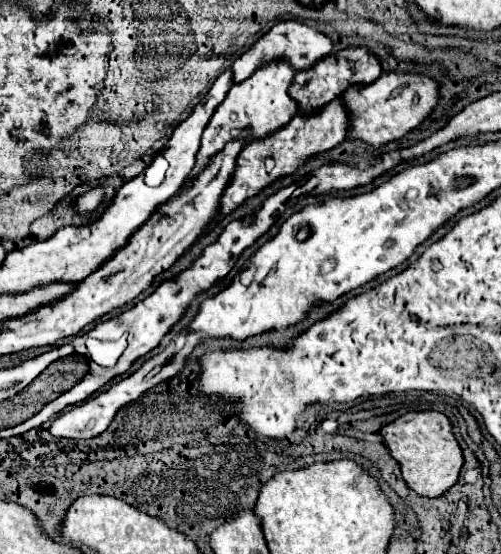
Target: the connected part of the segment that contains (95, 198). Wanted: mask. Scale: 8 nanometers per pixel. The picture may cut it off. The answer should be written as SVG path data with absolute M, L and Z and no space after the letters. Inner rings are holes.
M93 187L93 189L89 189L89 193L85 193L83 197L77 199L75 211L77 213L93 213L97 209L97 205L101 203L101 199L103 199L103 187Z

